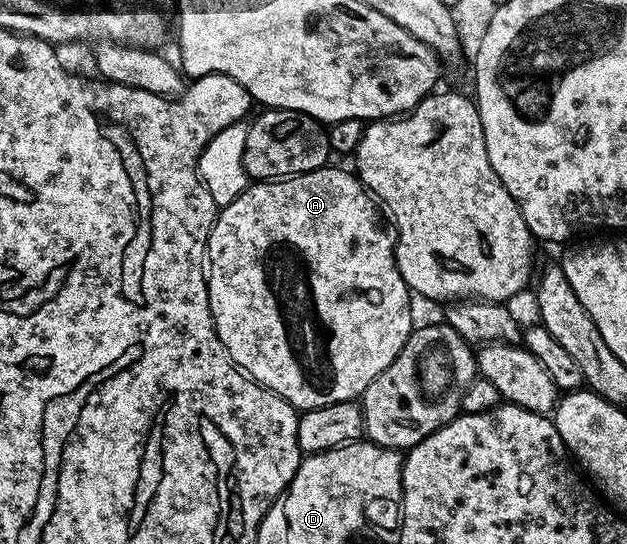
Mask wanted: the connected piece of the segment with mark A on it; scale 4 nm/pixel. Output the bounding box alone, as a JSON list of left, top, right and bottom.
[206,166,416,410]

